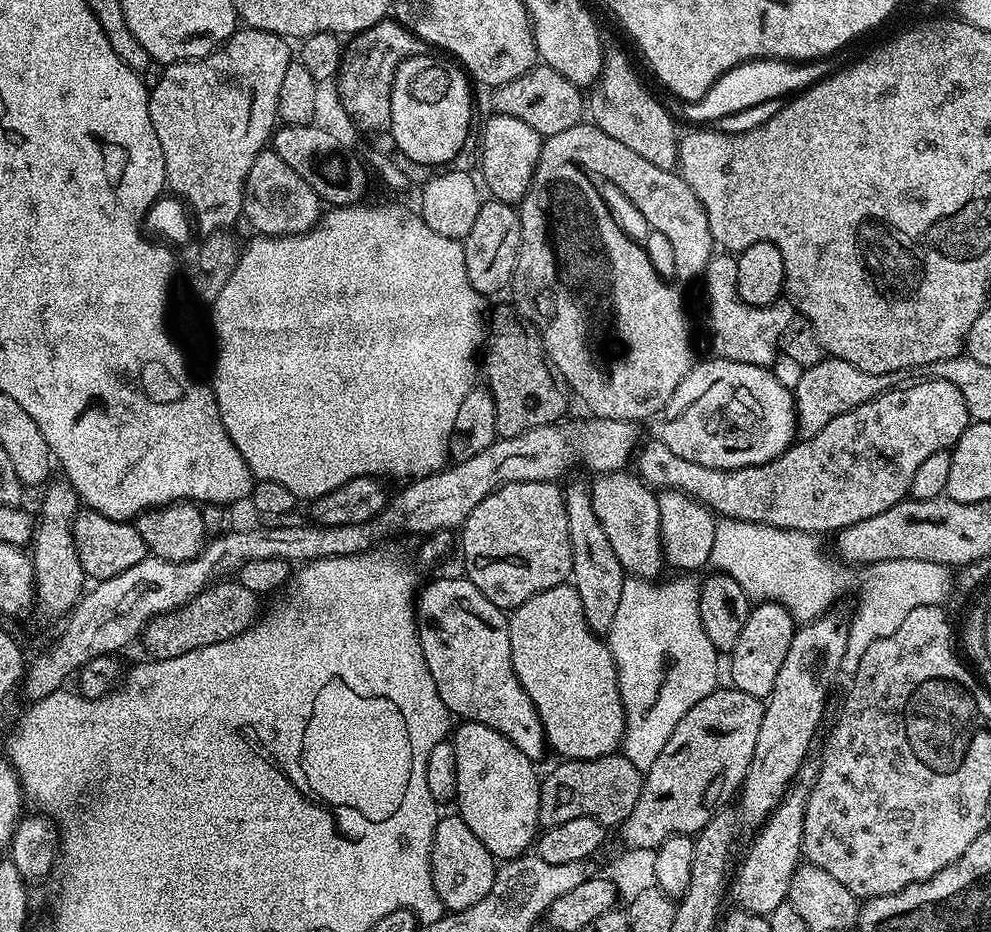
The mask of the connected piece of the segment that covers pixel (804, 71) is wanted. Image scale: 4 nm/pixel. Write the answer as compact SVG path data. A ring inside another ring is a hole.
M830 55L804 63L778 60L776 57L748 60L746 63L732 67L730 71L716 79L714 85L702 98L685 103L683 105L684 114L692 122L708 122L710 124L726 115L760 104L760 102L799 93L837 71L836 59L835 55Z

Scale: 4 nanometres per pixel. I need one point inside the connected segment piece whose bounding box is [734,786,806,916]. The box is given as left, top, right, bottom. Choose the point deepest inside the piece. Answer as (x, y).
(762, 883)

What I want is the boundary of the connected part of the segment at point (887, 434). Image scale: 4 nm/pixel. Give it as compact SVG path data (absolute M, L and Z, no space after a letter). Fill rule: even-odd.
M931 378L923 379L918 381L917 384L910 385L909 388L904 388L905 386L891 388L889 392L883 392L878 398L874 398L870 402L862 402L862 406L858 406L846 414L838 414L838 418L834 418L834 422L828 423L819 434L814 434L814 438L793 443L792 447L787 448L782 455L765 464L755 464L745 468L707 468L706 466L698 466L698 462L686 462L686 458L678 458L678 454L674 454L674 450L670 450L670 446L663 444L659 438L652 438L652 440L645 439L639 445L634 456L634 465L636 464L634 472L649 488L684 492L687 496L691 496L692 499L703 504L709 512L726 520L745 520L746 522L765 524L775 528L789 528L790 530L802 530L803 532L817 534L825 534L824 532L835 534L841 528L854 526L854 522L874 518L874 514L882 514L882 510L890 510L890 506L894 506L900 500L905 499L912 491L914 470L918 470L918 466L922 466L922 462L926 462L926 458L930 458L930 454L951 449L952 445L956 444L958 438L962 438L962 434L967 430L970 417L966 410L966 398L962 398L962 390L958 390L958 386L954 386L954 382L933 380Z

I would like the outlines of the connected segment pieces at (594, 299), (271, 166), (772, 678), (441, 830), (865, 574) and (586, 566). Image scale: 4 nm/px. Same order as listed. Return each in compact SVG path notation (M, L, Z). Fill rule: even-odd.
M581 122L570 126L570 130L562 130L562 134L554 134L541 143L540 162L536 165L530 186L518 205L520 214L520 249L518 250L517 260L520 261L520 276L532 276L532 280L536 280L536 276L540 276L540 280L544 280L544 276L548 276L548 280L552 280L552 284L548 284L548 288L544 288L544 292L540 292L540 296L536 296L536 300L548 300L548 304L536 304L536 312L540 312L540 316L536 316L536 320L544 320L544 326L538 330L538 336L542 341L542 351L545 357L551 361L555 371L559 373L569 389L575 395L576 392L580 395L581 402L589 408L589 413L592 416L601 416L603 420L643 422L647 416L654 415L653 417L655 417L657 414L663 413L664 408L674 394L674 390L682 382L682 378L686 378L686 374L690 374L692 369L696 367L698 357L696 357L696 348L692 345L692 324L688 321L688 312L684 309L684 300L680 297L679 290L668 285L670 284L669 281L662 278L656 272L654 266L651 265L645 249L623 232L612 216L612 212L607 208L606 202L600 197L599 187L594 182L592 185L591 178L583 171L589 172L592 176L598 176L597 178L601 181L613 183L619 190L622 190L622 194L642 212L649 229L659 232L670 242L671 249L674 250L675 275L679 278L692 280L695 276L696 279L703 277L706 265L713 255L712 248L714 249L714 241L710 234L710 222L706 218L706 210L702 206L702 202L698 202L694 190L690 190L690 186L679 171L654 166L654 162L649 162L646 158L640 157L636 151L628 149L623 142L610 138L610 134L606 134L591 122ZM544 252L548 252L548 256L552 256L552 260L544 260Z
M265 150L254 158L254 166L250 166L250 174L246 174L244 183L244 210L252 223L253 233L261 236L297 236L308 232L322 215L322 201L319 194L312 189L278 154Z
M760 602L749 611L746 626L742 626L742 635L738 637L738 646L730 653L732 660L731 687L742 694L766 698L774 690L778 670L790 650L790 638L796 633L798 624L781 604Z
M441 815L437 819L432 839L432 881L448 912L461 912L474 906L474 902L482 902L482 898L490 894L490 886L494 886L497 867L496 857L482 846L482 842L478 842L474 830L466 826L460 815Z
M887 560L861 567L860 601L856 613L850 616L848 626L848 649L844 664L854 666L862 662L862 654L878 638L886 638L902 626L902 618L918 606L943 605L944 599L954 592L954 572L947 564L922 562L921 560Z
M587 483L567 485L564 488L564 501L572 543L570 583L578 590L578 598L582 598L582 614L586 614L590 630L597 634L607 634L610 626L614 626L614 614L618 611L618 601L622 598L626 573L618 562L618 557L614 555L605 532L602 531L602 522L598 522L598 514L594 514L589 485Z

